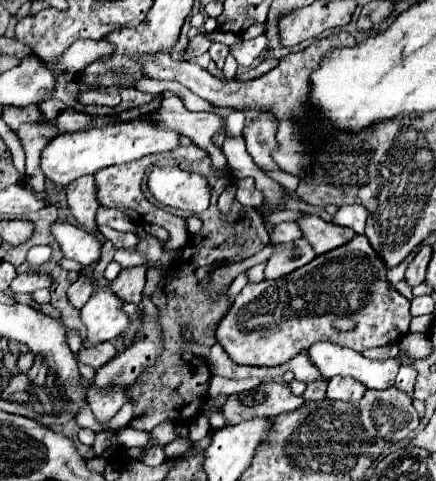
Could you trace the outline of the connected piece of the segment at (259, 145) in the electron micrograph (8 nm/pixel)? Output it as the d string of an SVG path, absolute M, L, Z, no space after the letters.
M260 112L258 118L252 122L252 126L244 128L244 140L248 146L248 154L254 158L254 162L262 170L280 170L278 164L272 160L272 150L270 146L276 146L276 118L272 114Z

